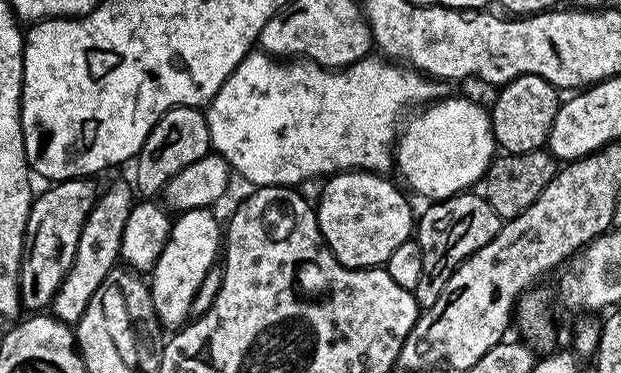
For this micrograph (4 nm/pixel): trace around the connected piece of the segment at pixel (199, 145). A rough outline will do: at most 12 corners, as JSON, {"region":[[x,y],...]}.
{"region":[[177,106],[134,160],[140,196],[155,197],[211,151],[207,116]]}

